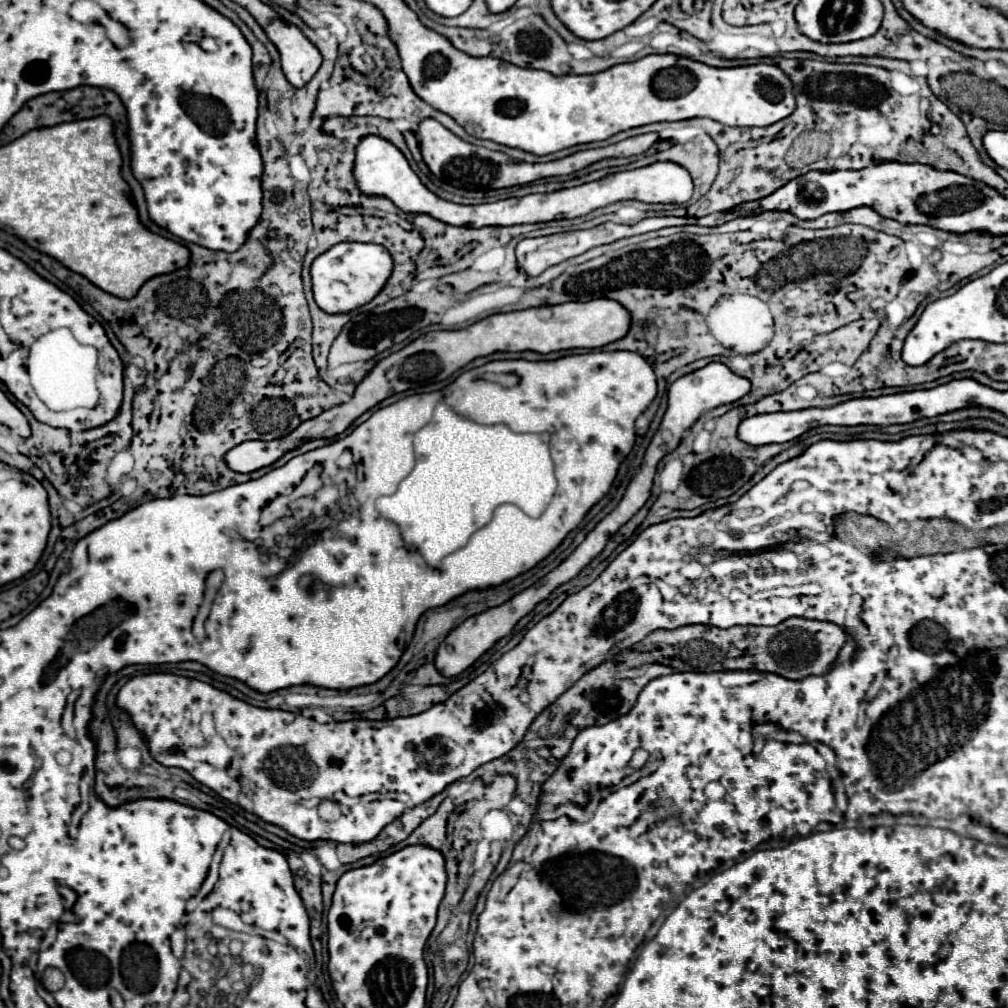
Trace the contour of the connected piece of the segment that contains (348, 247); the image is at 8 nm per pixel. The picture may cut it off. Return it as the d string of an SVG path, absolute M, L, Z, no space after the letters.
M341 242L331 246L327 252L319 254L311 264L311 284L315 302L321 310L329 314L345 314L359 308L375 298L391 276L393 260L391 254L379 244L359 244Z

